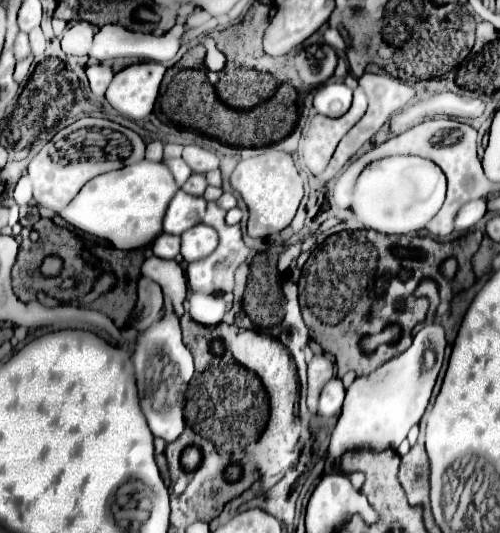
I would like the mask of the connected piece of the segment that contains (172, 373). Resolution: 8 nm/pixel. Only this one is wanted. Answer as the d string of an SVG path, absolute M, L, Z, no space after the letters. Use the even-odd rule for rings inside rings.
M159 321L151 325L145 333L141 333L135 351L133 351L133 365L137 375L137 387L141 397L141 409L147 417L147 423L151 427L151 433L155 437L165 439L167 443L175 441L183 429L183 389L187 387L187 381L191 381L195 369L193 369L193 357L189 349L183 345L181 337L167 333L169 329L179 329L179 321ZM163 377L163 379L161 379Z

